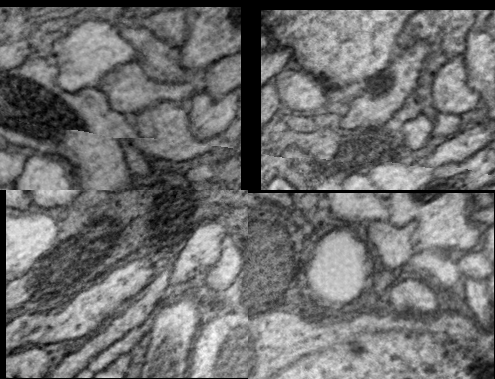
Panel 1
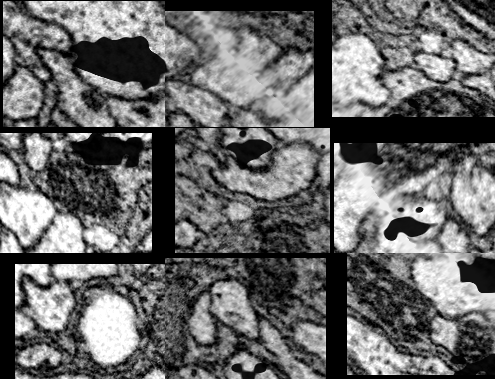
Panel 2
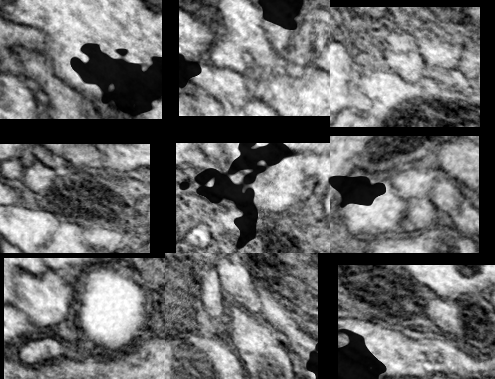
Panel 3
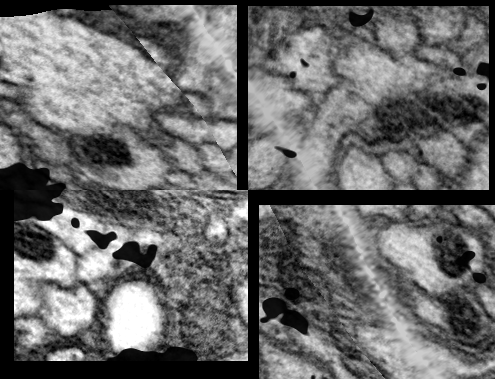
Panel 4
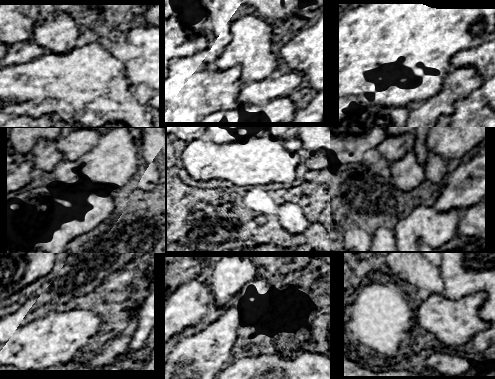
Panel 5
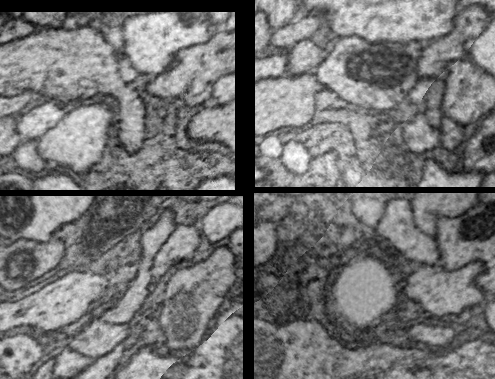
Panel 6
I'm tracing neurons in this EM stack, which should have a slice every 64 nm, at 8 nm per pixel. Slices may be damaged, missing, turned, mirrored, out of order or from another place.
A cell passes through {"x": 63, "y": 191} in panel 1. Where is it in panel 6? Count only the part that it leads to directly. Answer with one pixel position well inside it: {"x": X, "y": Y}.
{"x": 77, "y": 141}

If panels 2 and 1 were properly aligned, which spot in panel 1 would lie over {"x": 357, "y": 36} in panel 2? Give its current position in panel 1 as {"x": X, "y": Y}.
{"x": 91, "y": 22}

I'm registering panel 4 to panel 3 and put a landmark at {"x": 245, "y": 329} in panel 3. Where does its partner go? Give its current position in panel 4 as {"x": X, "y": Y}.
{"x": 286, "y": 372}

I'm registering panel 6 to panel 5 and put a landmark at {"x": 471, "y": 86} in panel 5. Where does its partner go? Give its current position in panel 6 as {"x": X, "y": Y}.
{"x": 473, "y": 29}

